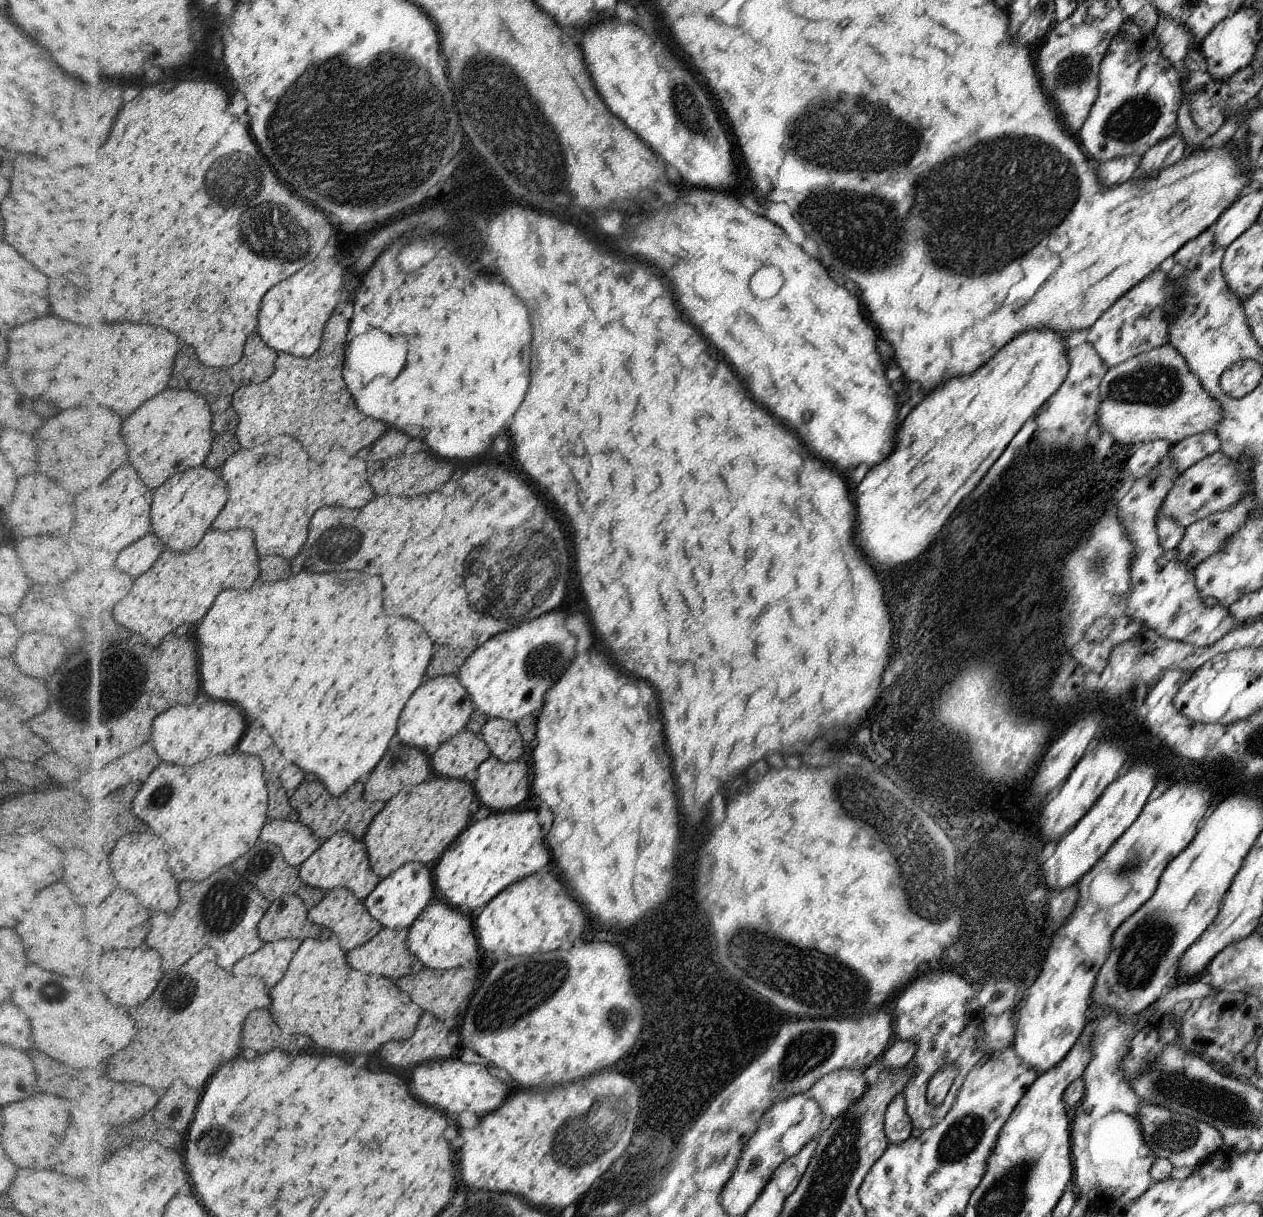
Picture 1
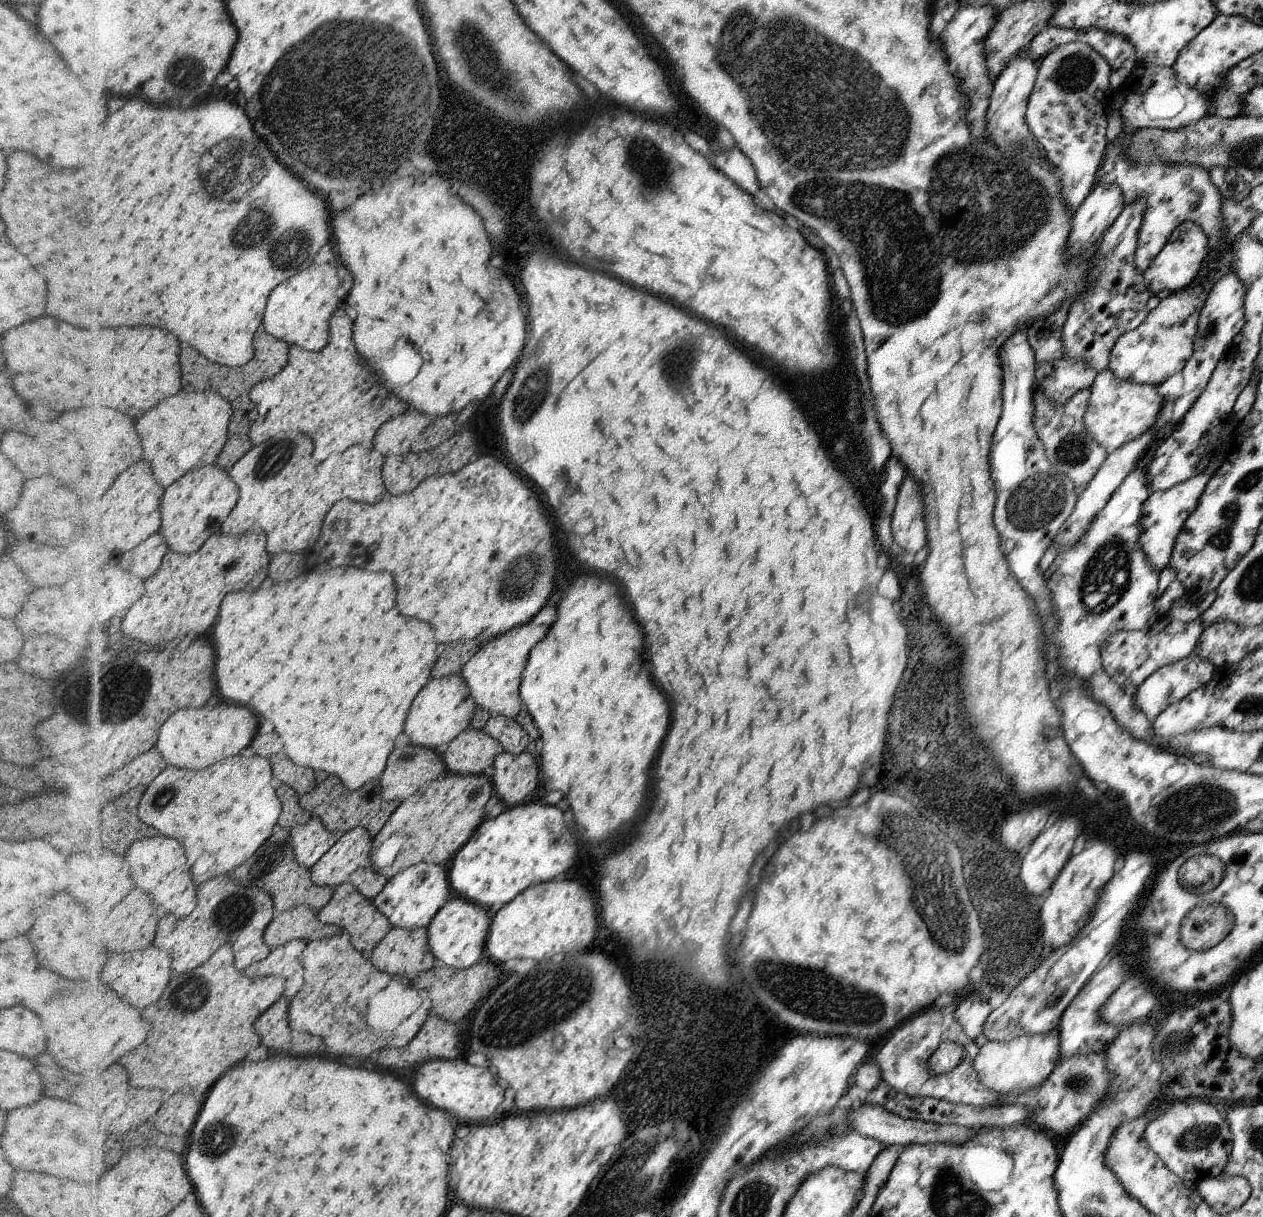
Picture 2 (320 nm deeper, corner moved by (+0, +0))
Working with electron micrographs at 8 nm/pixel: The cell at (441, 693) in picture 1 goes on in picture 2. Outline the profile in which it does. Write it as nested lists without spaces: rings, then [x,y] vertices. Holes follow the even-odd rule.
[[[461,674],[430,680],[412,701],[410,714],[406,717],[405,740],[412,745],[444,753],[449,744],[471,726],[470,720],[476,710],[472,697],[469,685]]]

